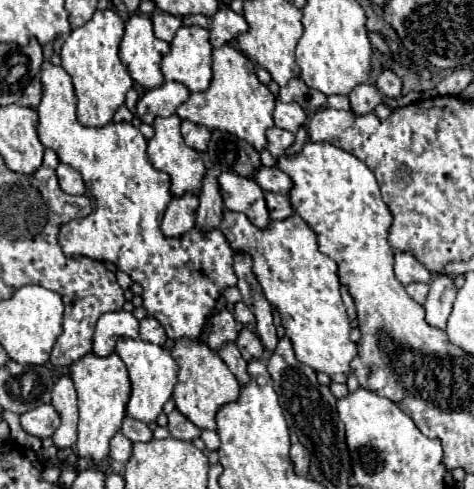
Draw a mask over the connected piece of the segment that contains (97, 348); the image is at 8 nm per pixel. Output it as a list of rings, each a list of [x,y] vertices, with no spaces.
[[[107,312],[99,318],[93,338],[93,354],[107,356],[113,352],[117,338],[139,338],[139,322],[129,312]]]

